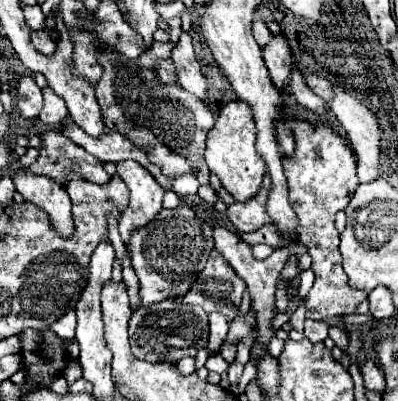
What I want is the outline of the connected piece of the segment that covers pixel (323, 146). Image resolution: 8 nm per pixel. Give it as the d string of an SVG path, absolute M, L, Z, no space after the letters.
M295 119L293 121L293 137L295 137L295 151L291 157L283 157L283 171L287 177L287 187L289 187L289 203L297 215L297 229L295 229L295 237L297 243L305 245L309 249L311 255L311 269L315 273L315 283L311 287L311 291L305 297L305 307L307 307L307 319L313 321L327 321L331 317L343 317L343 315L351 315L355 313L357 307L357 289L351 289L347 283L347 275L341 267L341 253L339 253L339 233L335 229L335 213L341 211L343 207L349 205L359 179L357 179L357 159L347 143L345 137L341 137L339 133L335 133L331 127L325 125L311 125L307 121Z

